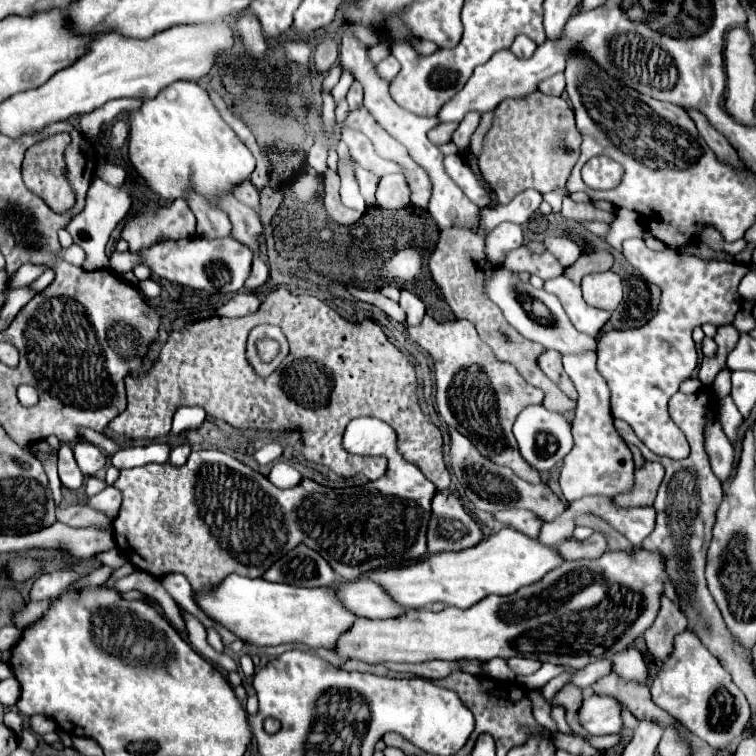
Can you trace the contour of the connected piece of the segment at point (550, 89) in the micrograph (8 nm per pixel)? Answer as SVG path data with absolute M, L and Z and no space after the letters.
M553 74L551 78L543 80L539 84L539 90L543 94L553 94L553 96L561 96L565 92L565 76L563 74Z

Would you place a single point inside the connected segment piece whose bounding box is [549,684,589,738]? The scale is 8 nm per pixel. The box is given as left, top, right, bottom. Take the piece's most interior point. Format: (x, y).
(570, 697)

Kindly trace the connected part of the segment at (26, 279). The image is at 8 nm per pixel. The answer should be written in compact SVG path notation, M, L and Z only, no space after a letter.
M25 264L21 266L15 274L13 274L13 280L9 282L11 288L19 288L19 286L29 286L33 280L37 280L43 272L47 270L47 264L45 266L37 266L37 264Z

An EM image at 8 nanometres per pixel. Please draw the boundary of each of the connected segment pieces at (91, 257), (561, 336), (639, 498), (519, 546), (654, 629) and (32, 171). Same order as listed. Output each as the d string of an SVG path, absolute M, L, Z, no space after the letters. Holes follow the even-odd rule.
M93 178L89 192L87 192L87 204L83 208L83 212L79 212L69 224L67 224L67 232L73 236L73 242L79 244L87 258L83 264L83 270L93 272L93 270L101 270L101 268L109 268L109 258L105 254L105 244L113 232L113 228L127 216L131 208L131 198L125 192L125 188L113 188L109 184L105 184L101 178Z
M505 266L497 268L491 278L485 278L485 280L483 280L483 294L485 294L491 302L495 302L495 304L501 308L505 320L507 320L519 334L523 334L525 338L529 338L529 340L533 340L533 342L543 344L545 348L557 350L557 352L561 352L561 354L583 352L583 350L597 350L597 340L595 340L593 336L585 336L585 334L581 334L581 332L577 332L577 330L573 328L573 324L571 324L571 320L567 318L567 314L565 314L561 302L557 300L557 296L547 294L545 290L537 290L537 288L533 288L529 282L521 282L521 280L519 280L509 268L505 268ZM527 300L539 300L541 304L545 304L547 310L549 310L549 316L537 318L537 316L531 312L531 308L525 304Z
M645 462L641 468L635 468L635 482L629 492L617 494L613 500L621 506L653 506L657 488L663 480L663 466L659 462Z
M503 528L465 552L441 552L403 568L371 572L369 578L381 584L389 594L393 594L393 600L405 604L405 608L417 610L433 602L469 608L491 594L509 596L511 592L541 580L549 570L561 566L561 562L563 560L557 556L555 548L549 548L539 540L531 540L513 528Z
M667 598L661 600L661 610L653 626L645 632L645 644L655 660L665 660L673 648L673 638L687 628L685 614Z
M53 134L33 144L23 160L25 186L43 198L53 212L59 212L59 184L67 182L63 162L63 150L67 144L67 134Z

